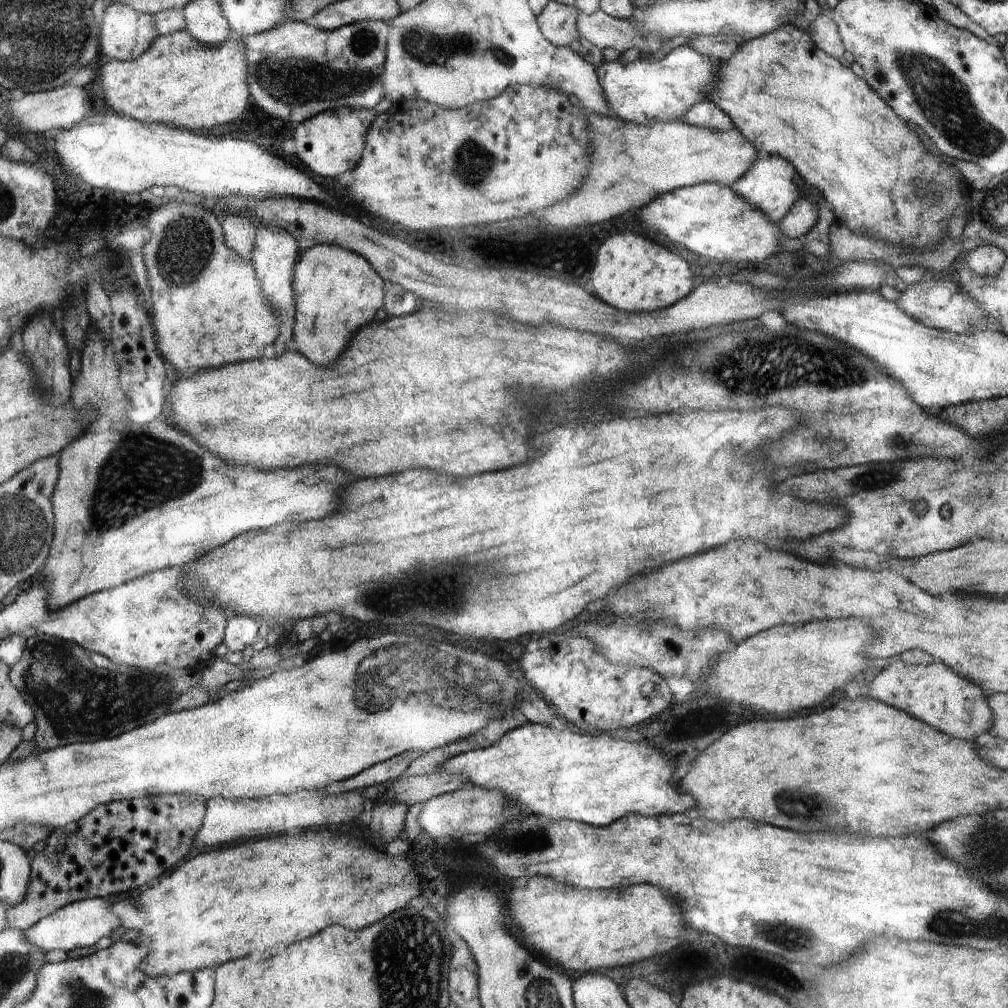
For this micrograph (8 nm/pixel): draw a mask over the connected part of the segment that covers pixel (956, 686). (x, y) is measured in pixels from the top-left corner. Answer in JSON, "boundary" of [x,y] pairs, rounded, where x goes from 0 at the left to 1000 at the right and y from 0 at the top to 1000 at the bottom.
{"boundary":[[[887,657],[865,675],[863,692],[877,694],[879,698],[885,698],[887,702],[893,702],[903,710],[917,714],[921,720],[937,728],[940,726],[944,732],[952,734],[968,734],[986,718],[986,706],[982,704],[974,683],[946,669],[935,657],[903,663],[897,661],[895,657]]]}

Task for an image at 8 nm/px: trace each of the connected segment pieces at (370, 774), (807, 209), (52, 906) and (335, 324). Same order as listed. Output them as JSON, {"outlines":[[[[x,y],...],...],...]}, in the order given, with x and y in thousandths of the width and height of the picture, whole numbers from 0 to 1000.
{"outlines":[[[[403,746],[389,753],[377,756],[364,762],[363,765],[356,766],[355,769],[348,773],[340,775],[333,779],[332,782],[340,784],[357,784],[357,782],[365,782],[365,780],[375,780],[375,778],[383,778],[390,776],[407,760],[407,756],[416,749],[415,746]]],[[[798,195],[792,197],[785,209],[778,214],[774,220],[774,226],[782,236],[792,236],[801,233],[810,224],[811,218],[811,202]]],[[[165,788],[165,790],[145,790],[135,794],[123,794],[98,800],[95,806],[83,811],[83,813],[68,817],[67,821],[57,821],[38,843],[33,854],[31,879],[27,889],[8,905],[9,921],[28,923],[42,912],[54,907],[61,901],[77,894],[91,891],[111,891],[116,887],[135,885],[140,879],[149,879],[160,869],[174,861],[177,855],[194,841],[194,829],[202,821],[206,810],[206,795],[186,788]]],[[[312,242],[310,246],[304,246],[293,262],[293,299],[294,307],[293,325],[294,341],[296,349],[306,353],[312,361],[327,363],[331,357],[337,355],[337,351],[347,342],[347,335],[367,321],[371,317],[371,312],[379,306],[379,294],[381,294],[381,278],[369,266],[365,259],[356,251],[343,246],[337,246],[333,242]]]]}

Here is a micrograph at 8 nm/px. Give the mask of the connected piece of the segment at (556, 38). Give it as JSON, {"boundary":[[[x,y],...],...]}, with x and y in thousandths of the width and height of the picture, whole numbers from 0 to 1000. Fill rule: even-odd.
{"boundary":[[[545,1],[535,15],[535,26],[549,45],[564,47],[569,40],[574,39],[575,32],[571,26],[570,6],[557,2]]]}

